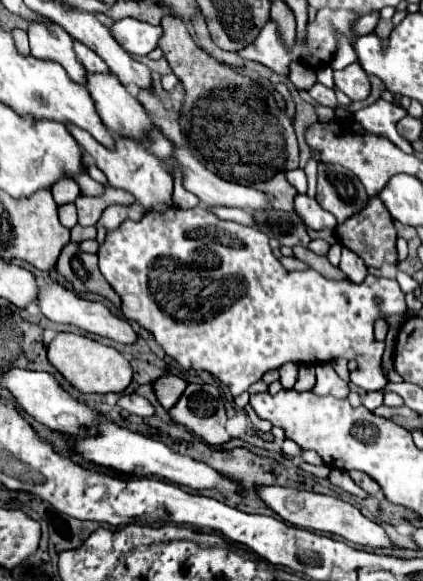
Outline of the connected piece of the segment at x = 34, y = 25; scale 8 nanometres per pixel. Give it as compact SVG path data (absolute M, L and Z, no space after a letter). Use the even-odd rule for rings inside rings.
M29 20L27 34L29 34L29 44L31 44L31 54L35 58L59 62L67 70L73 82L85 84L87 72L83 70L81 62L75 58L73 38L61 26Z

